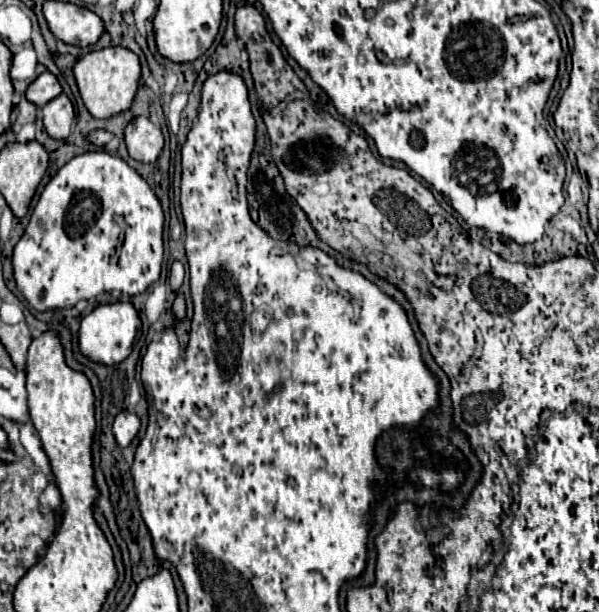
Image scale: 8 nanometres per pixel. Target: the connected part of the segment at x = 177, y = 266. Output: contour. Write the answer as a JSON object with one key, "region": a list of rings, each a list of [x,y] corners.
{"region":[[[174,261],[172,263],[172,269],[170,269],[170,285],[172,289],[180,289],[180,285],[183,284],[185,276],[185,269],[182,267],[180,261]]]}

